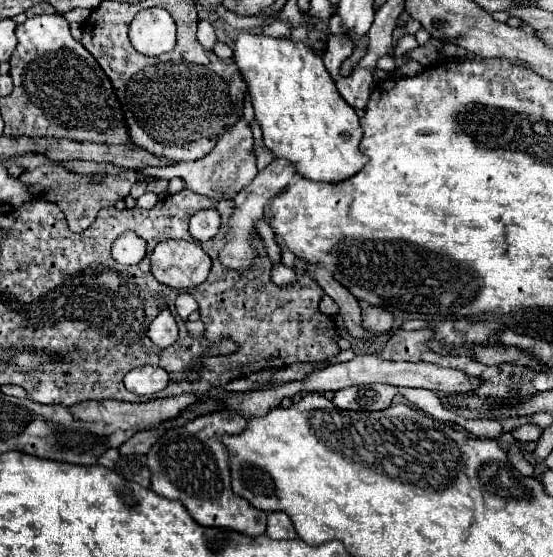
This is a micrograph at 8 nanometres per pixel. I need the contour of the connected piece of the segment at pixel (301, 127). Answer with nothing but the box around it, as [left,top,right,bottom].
[233,33,367,183]

